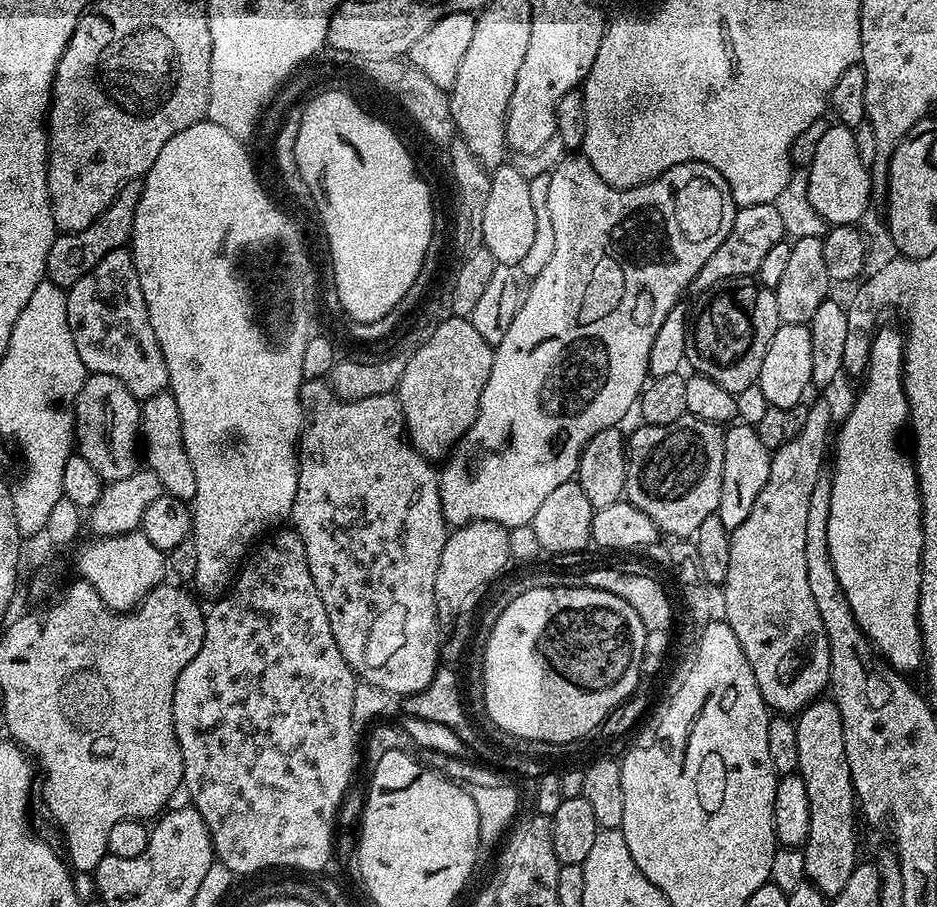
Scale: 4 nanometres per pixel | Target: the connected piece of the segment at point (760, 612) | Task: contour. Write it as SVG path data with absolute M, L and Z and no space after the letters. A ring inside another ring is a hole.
M823 399L813 403L802 432L787 440L781 448L772 452L770 478L762 486L762 494L754 501L754 510L742 526L731 529L730 564L722 585L724 591L723 619L734 630L734 638L742 646L754 670L758 690L764 703L776 714L799 714L807 704L821 699L820 692L829 687L831 678L830 642L815 598L810 592L806 574L806 518L809 513L810 494L822 477L824 447L828 444L828 431L834 428L830 408Z

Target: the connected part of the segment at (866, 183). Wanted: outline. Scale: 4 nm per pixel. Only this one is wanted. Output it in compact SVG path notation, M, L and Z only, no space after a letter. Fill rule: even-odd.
M839 122L833 123L833 128L828 128L816 140L816 149L812 152L812 164L807 165L809 172L809 198L810 203L818 214L827 222L827 225L859 225L865 213L873 203L872 174L869 165L862 162L858 155L858 142L854 142L854 131Z

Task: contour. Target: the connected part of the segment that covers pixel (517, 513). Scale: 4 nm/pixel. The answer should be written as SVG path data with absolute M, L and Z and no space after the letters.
M691 160L678 166L670 166L661 176L637 188L612 188L586 162L581 168L571 168L568 162L561 162L547 173L548 177L548 213L550 214L550 251L548 261L542 266L537 276L531 277L529 286L523 293L518 314L514 314L514 322L510 322L510 330L506 330L506 338L495 345L492 353L492 369L490 378L482 390L480 409L464 437L457 442L455 448L448 453L439 469L440 497L444 520L450 526L470 524L474 520L498 522L509 530L531 524L534 514L538 514L538 506L542 506L553 490L558 490L566 481L573 479L580 465L582 450L598 434L607 428L617 427L620 419L628 411L637 407L641 392L649 379L648 363L650 362L650 346L654 346L654 334L662 330L662 322L666 322L666 314L681 303L680 295L691 289L694 278L702 266L710 259L710 254L726 242L726 234L734 226L734 218L738 206L732 197L730 186L718 170L714 170L706 162Z

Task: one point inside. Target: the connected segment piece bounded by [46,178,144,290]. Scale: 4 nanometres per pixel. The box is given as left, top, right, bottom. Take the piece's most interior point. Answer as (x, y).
(72, 254)

